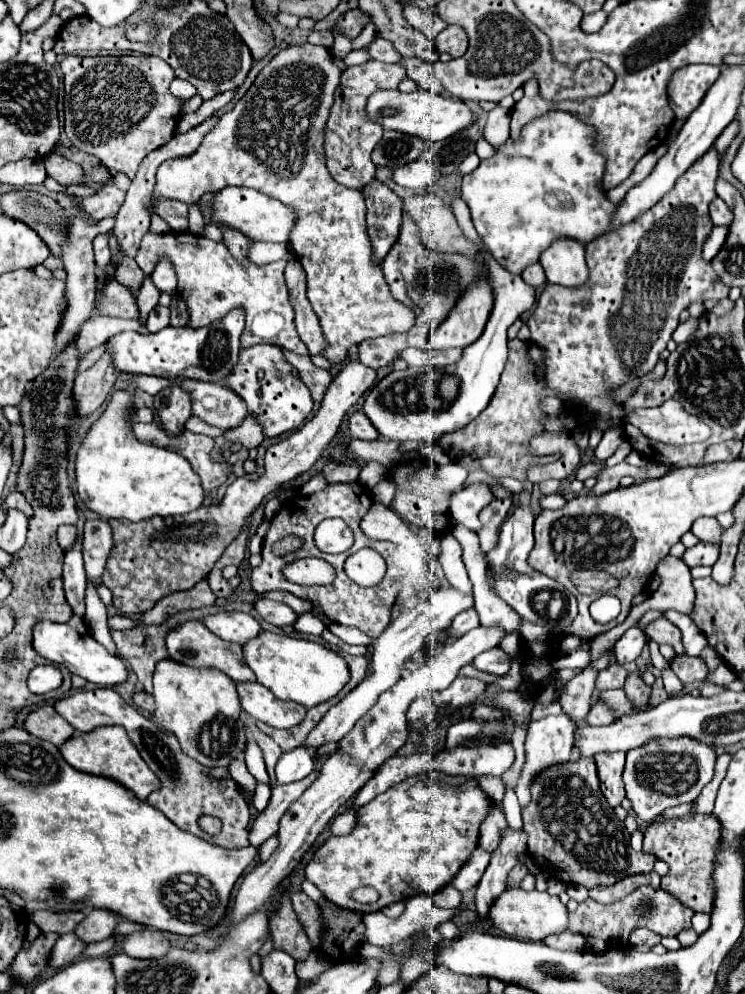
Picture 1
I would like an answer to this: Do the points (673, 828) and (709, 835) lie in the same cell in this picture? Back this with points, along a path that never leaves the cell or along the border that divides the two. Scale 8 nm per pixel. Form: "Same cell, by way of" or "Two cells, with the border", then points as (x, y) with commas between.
Same cell, by way of (691, 827)

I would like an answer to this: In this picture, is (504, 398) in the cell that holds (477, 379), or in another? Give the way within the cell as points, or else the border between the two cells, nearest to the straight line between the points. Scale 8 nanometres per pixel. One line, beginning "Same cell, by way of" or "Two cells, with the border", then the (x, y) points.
Two cells, with the border (456, 431), (470, 425), (490, 405), (491, 399), (495, 396), (499, 386), (501, 373), (507, 362), (508, 339)

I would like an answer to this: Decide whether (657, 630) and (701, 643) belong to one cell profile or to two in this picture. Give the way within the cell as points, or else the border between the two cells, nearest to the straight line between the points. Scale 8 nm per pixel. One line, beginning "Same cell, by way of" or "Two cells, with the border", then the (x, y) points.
Two cells, with the border (663, 616), (664, 618), (667, 618), (671, 623), (674, 623), (681, 630), (683, 645), (686, 654)

